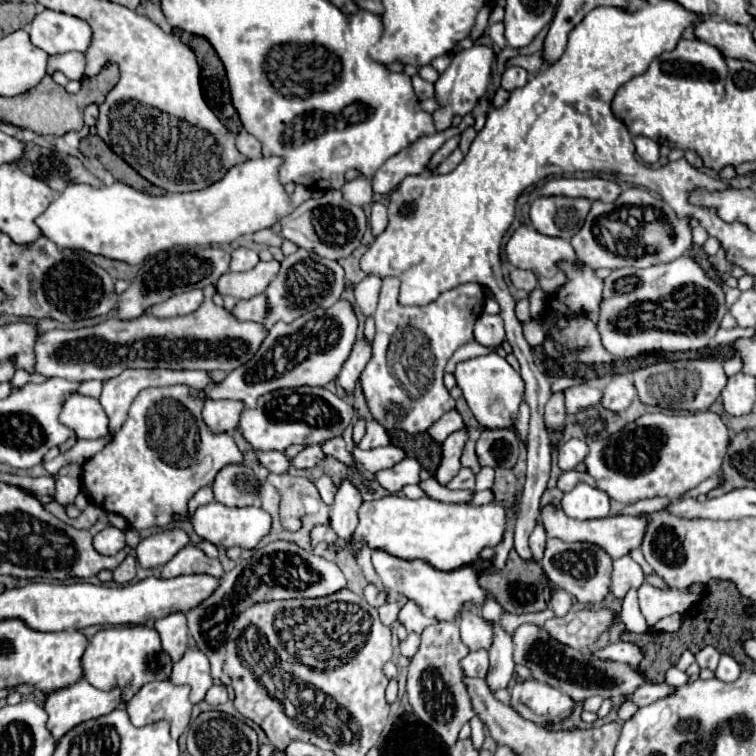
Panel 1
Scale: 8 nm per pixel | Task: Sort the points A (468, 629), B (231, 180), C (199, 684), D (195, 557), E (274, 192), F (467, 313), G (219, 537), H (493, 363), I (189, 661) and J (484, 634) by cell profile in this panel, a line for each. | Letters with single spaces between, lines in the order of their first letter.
A J
B E
C I
D
F
G
H

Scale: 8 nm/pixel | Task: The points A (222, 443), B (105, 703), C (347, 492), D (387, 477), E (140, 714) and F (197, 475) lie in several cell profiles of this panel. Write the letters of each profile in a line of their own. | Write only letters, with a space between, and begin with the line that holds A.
A F
B
C
D
E

